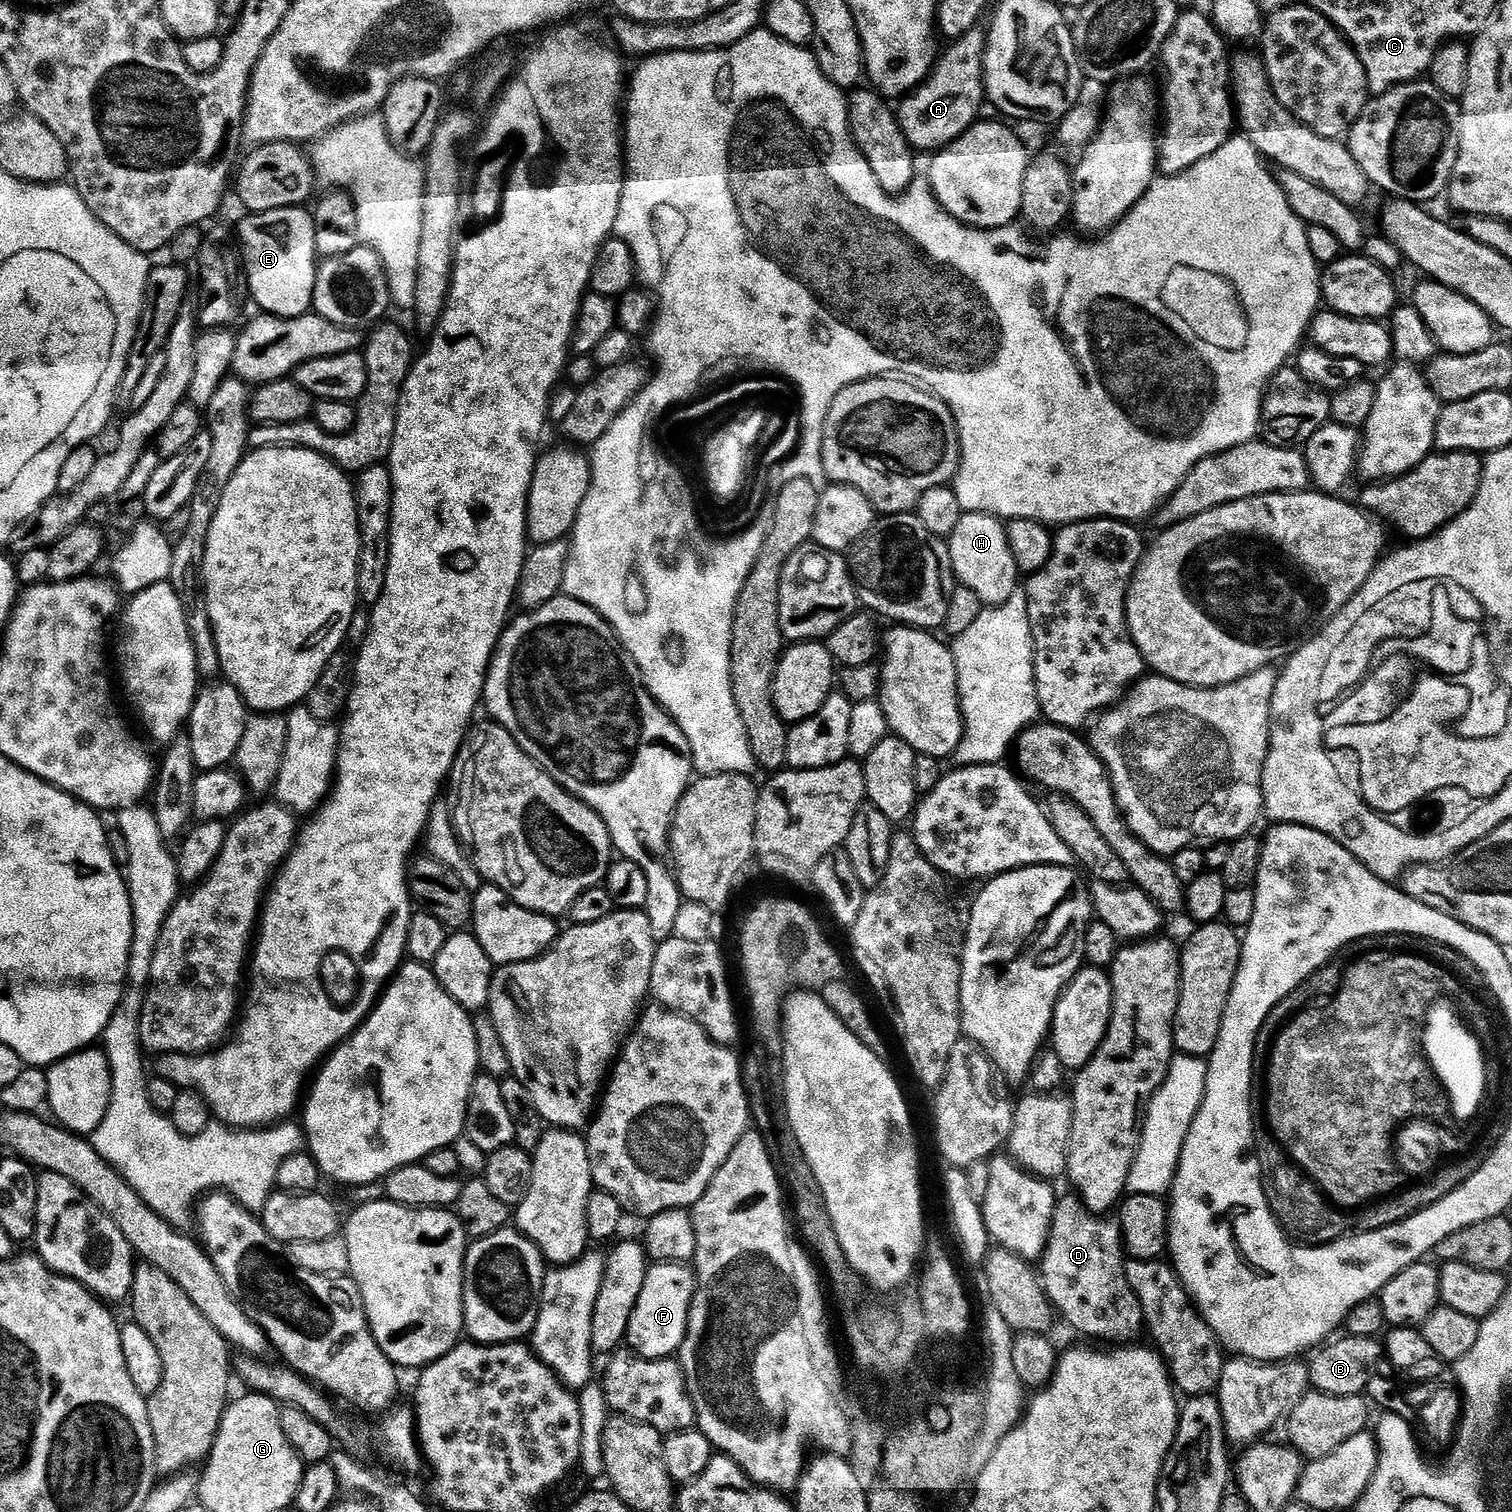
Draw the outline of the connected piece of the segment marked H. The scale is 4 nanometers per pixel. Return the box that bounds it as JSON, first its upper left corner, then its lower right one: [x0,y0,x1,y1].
[947,512,1022,604]

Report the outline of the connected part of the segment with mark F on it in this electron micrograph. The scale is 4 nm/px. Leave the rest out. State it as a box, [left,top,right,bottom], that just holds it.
[627,1263,696,1360]

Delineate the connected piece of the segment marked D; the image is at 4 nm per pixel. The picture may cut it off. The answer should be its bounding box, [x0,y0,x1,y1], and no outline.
[1038,1195,1146,1342]

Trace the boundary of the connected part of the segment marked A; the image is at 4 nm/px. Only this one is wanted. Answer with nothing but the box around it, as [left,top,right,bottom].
[895,26,987,151]

